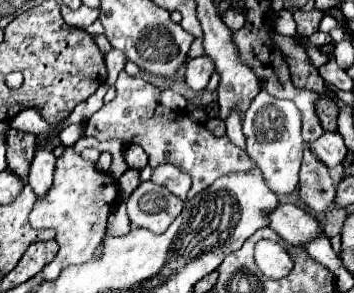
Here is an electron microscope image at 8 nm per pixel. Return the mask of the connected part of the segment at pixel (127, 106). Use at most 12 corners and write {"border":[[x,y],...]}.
{"border":[[121,71],[85,137],[141,145],[173,163],[193,195],[257,167],[227,137],[159,101]]}

